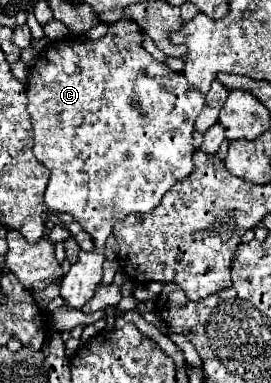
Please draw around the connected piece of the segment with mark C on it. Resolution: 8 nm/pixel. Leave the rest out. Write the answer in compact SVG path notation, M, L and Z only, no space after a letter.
M122 18L116 24L112 24L108 28L108 32L98 38L98 40L76 40L76 38L62 38L62 40L54 40L50 42L50 46L46 50L42 50L38 54L38 58L34 60L34 64L30 66L30 74L26 80L26 94L28 94L28 112L30 112L30 120L32 120L32 130L34 130L34 156L50 170L50 182L46 186L44 192L44 202L48 208L58 210L58 212L68 212L94 240L94 250L90 252L80 252L78 262L70 268L70 272L62 278L60 284L60 296L66 300L66 306L80 310L92 296L94 296L94 288L100 284L102 280L102 264L104 264L104 242L108 240L108 236L114 232L114 224L122 218L126 218L132 212L150 212L152 208L156 208L162 200L162 196L172 188L174 182L186 178L194 164L192 164L192 154L194 154L194 144L192 144L192 130L194 130L194 120L200 114L202 106L204 106L204 94L198 92L182 72L174 72L170 70L166 64L158 62L156 58L152 58L152 54L148 54L142 44L140 44L140 28L136 22Z

